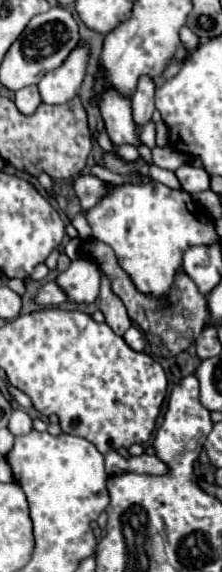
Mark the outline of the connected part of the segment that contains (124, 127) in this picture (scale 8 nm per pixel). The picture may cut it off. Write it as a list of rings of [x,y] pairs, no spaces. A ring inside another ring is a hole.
[[[104,91],[100,95],[100,113],[104,119],[104,129],[108,139],[112,141],[114,147],[120,145],[142,145],[136,125],[132,121],[132,109],[130,109],[130,99],[118,95],[116,91]]]

